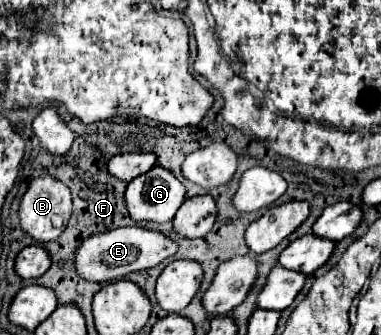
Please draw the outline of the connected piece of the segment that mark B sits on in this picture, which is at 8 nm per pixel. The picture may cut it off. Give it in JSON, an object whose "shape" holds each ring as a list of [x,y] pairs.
{"shape":[[[38,177],[32,179],[28,183],[26,193],[22,195],[20,207],[18,207],[18,217],[20,217],[20,229],[34,239],[36,243],[48,243],[48,241],[56,241],[60,237],[60,233],[64,231],[68,217],[72,211],[72,197],[70,197],[70,189],[62,183],[56,181],[52,177]]]}

